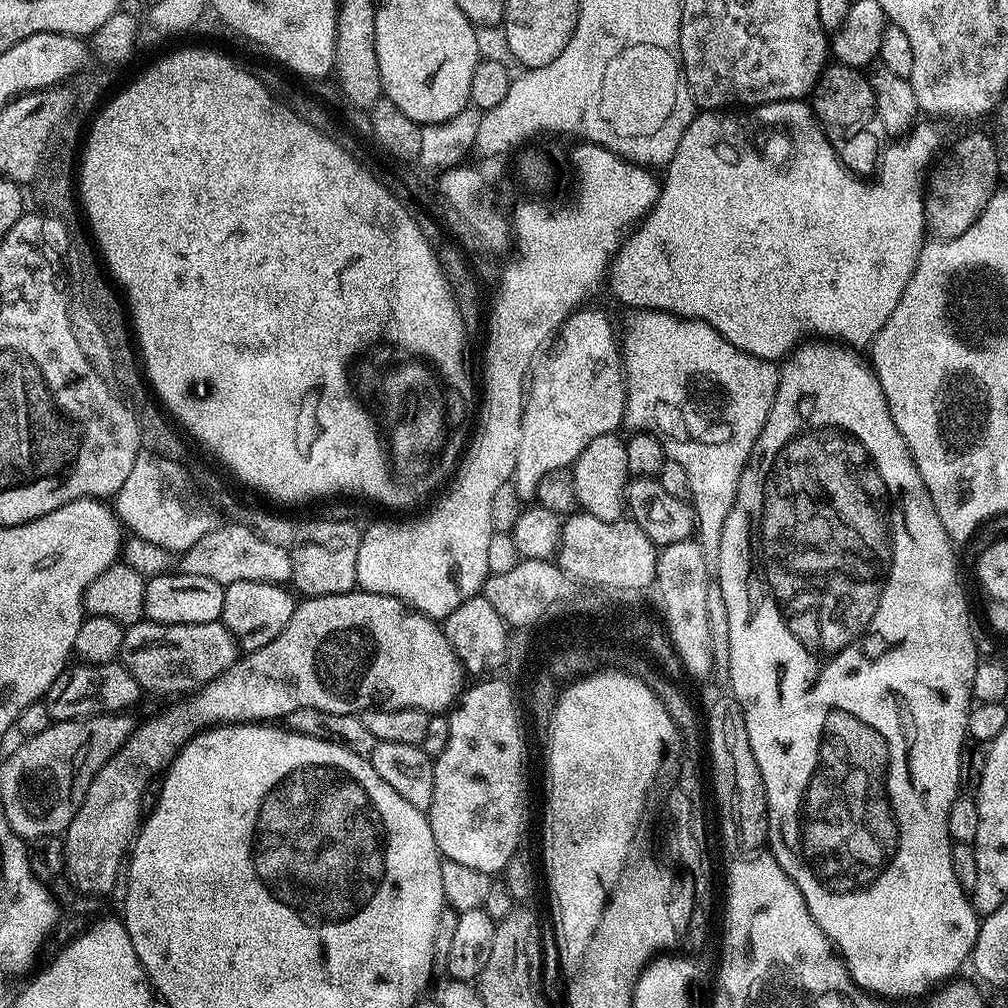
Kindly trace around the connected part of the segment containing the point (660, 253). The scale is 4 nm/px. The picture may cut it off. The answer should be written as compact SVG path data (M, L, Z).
M779 100L773 104L752 106L747 110L704 110L693 115L690 126L686 126L686 134L682 134L682 142L674 158L666 166L665 172L668 173L662 176L662 187L656 204L643 223L625 240L612 263L610 288L612 284L613 294L626 307L632 308L631 310L669 312L686 320L706 322L711 328L718 330L718 334L722 334L726 342L738 346L738 350L754 354L754 358L763 360L783 361L800 344L799 340L808 340L807 336L839 342L853 350L867 349L882 330L882 326L886 326L890 314L894 314L906 290L906 282L910 282L918 266L920 251L926 247L926 177L933 163L932 155L940 148L940 132L932 124L919 124L917 123L903 138L893 139L892 145L889 148L887 145L881 151L878 171L874 176L876 181L867 184L864 181L867 179L849 172L844 167L840 155L832 149L832 143L818 123L811 103L804 100Z

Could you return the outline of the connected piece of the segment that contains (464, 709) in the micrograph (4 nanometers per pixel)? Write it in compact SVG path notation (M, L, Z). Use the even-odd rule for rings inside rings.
M484 680L481 684L465 687L461 691L454 707L447 713L450 722L450 742L446 742L446 750L435 757L434 770L434 798L427 810L430 830L434 834L434 842L440 848L440 855L445 860L453 860L468 866L471 870L489 874L503 873L504 867L517 855L516 847L520 844L520 835L524 832L524 740L520 737L520 720L516 717L516 700L512 697L513 685L507 680Z

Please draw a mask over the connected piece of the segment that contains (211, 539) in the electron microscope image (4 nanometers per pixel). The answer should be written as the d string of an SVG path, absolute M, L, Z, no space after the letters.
M225 523L196 542L182 556L182 570L186 574L198 574L198 578L214 578L225 586L234 582L266 582L287 585L292 579L294 562L292 553L276 540L258 538L247 523Z

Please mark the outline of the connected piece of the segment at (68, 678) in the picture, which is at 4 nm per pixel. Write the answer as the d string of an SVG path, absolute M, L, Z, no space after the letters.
M73 663L65 668L50 686L43 698L43 704L49 712L52 722L58 720L82 720L89 716L101 716L104 712L123 712L131 709L132 703L142 696L142 689L123 664L86 664Z

